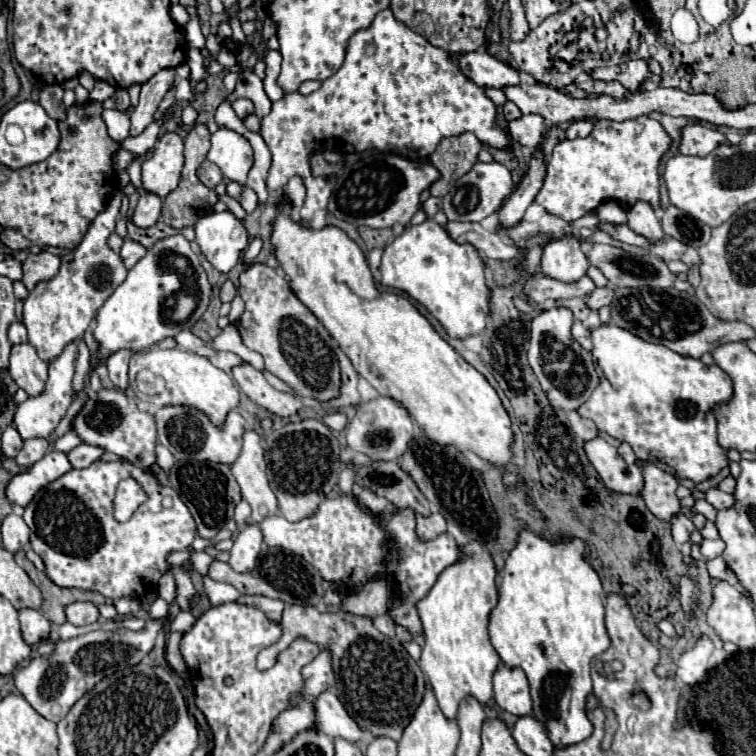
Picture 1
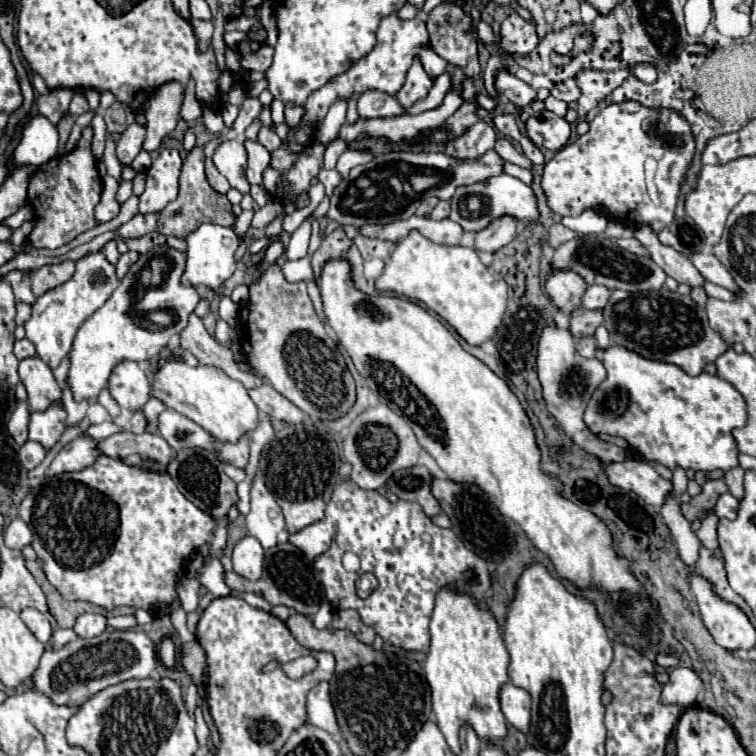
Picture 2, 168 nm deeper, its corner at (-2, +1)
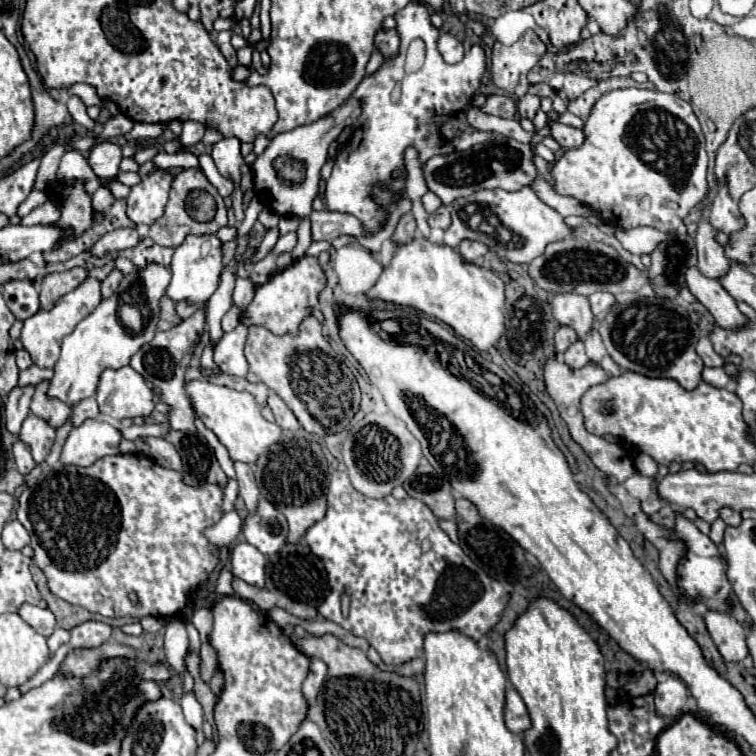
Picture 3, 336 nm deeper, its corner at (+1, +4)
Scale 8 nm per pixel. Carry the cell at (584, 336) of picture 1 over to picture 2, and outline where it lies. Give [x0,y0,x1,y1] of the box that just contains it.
[576,337,596,357]

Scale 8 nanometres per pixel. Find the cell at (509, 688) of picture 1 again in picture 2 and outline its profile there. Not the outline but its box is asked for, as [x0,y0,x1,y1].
[500,683,530,733]

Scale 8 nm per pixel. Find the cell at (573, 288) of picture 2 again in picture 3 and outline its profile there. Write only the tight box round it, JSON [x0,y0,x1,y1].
[551,292,593,340]

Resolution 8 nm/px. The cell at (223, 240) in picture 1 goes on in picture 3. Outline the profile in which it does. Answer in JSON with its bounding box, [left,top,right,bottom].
[167,234,223,304]

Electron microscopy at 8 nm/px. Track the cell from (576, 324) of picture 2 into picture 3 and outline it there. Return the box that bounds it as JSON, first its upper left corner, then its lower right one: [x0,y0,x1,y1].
[555,326,577,354]

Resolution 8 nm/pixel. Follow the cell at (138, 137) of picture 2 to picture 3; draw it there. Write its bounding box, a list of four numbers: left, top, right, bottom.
[87,142,123,178]

